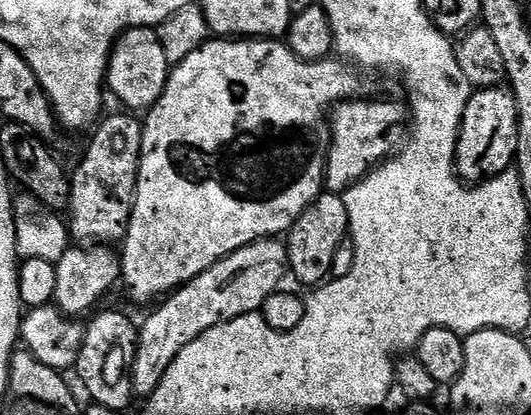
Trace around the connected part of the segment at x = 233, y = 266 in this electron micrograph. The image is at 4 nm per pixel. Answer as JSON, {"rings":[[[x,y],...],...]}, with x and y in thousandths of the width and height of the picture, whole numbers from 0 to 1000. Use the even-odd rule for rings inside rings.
{"rings":[[[497,576],[418,619],[401,634],[401,643],[379,653],[379,663],[350,677],[328,706],[305,718],[258,793],[254,863],[247,887],[254,957],[284,957],[303,913],[311,913],[311,894],[326,884],[326,865],[333,865],[333,855],[341,855],[345,839],[363,827],[363,817],[386,807],[394,788],[486,757],[499,720],[527,704],[531,687],[525,684],[542,658],[539,588],[525,576]]]}

